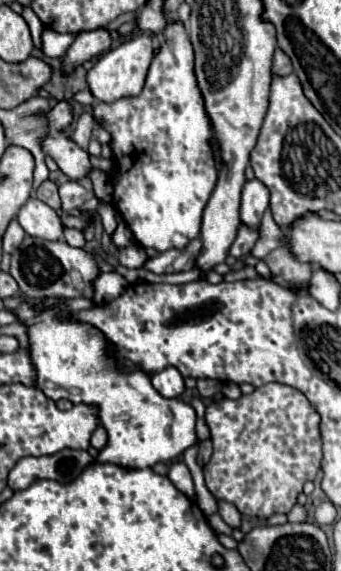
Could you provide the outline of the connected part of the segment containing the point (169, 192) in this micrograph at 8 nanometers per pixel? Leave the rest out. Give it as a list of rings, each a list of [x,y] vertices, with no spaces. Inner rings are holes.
[[[180,21],[170,23],[170,27],[164,27],[162,35],[158,35],[156,41],[160,45],[160,53],[152,59],[144,89],[134,97],[122,97],[110,105],[98,103],[94,107],[94,117],[112,135],[110,147],[116,167],[112,203],[122,213],[138,245],[154,251],[168,251],[184,249],[192,239],[200,235],[202,211],[216,185],[218,173],[214,167],[212,149],[208,145],[208,141],[212,139],[210,119],[206,115],[202,95],[194,79],[194,51],[188,41],[188,31]]]

